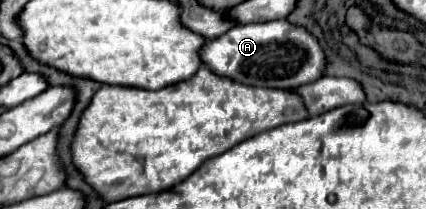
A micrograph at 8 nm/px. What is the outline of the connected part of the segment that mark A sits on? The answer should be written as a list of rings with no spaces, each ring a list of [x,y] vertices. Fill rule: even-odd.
[[[273,20],[273,22],[263,22],[263,24],[251,22],[251,24],[235,26],[229,32],[225,32],[223,36],[211,40],[205,46],[201,60],[213,72],[217,72],[221,76],[229,76],[241,84],[265,86],[265,88],[285,88],[285,90],[293,90],[293,88],[299,88],[303,84],[315,82],[319,78],[323,78],[325,70],[327,70],[325,50],[321,48],[319,40],[305,26],[291,24],[289,20]]]

